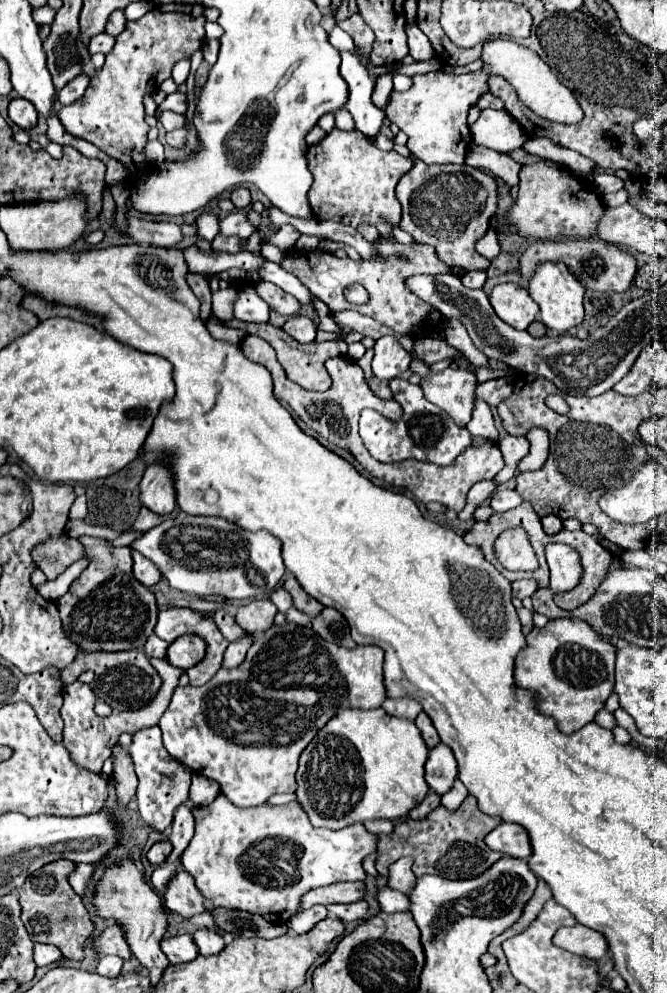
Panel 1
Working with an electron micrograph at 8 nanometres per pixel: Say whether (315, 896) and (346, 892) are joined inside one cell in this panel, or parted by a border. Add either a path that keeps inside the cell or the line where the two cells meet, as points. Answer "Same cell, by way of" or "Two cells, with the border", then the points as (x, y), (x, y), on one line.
Same cell, by way of (330, 894)

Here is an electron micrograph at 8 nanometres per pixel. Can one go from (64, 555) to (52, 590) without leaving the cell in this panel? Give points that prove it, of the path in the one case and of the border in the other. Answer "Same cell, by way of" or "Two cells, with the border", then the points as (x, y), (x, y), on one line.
Two cells, with the border (47, 580), (56, 579), (56, 577), (58, 577), (58, 575), (61, 575), (70, 565), (72, 565), (72, 563), (75, 563), (76, 561), (85, 558)

